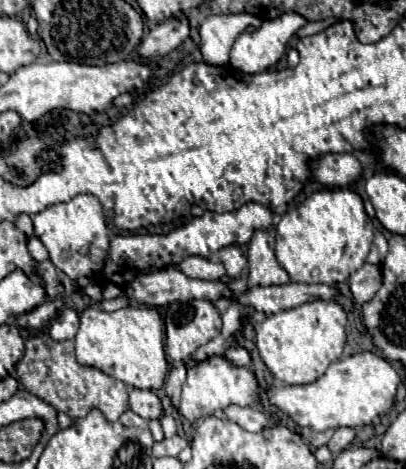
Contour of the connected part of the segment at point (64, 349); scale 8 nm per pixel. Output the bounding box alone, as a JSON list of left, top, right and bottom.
[17,332,129,422]

